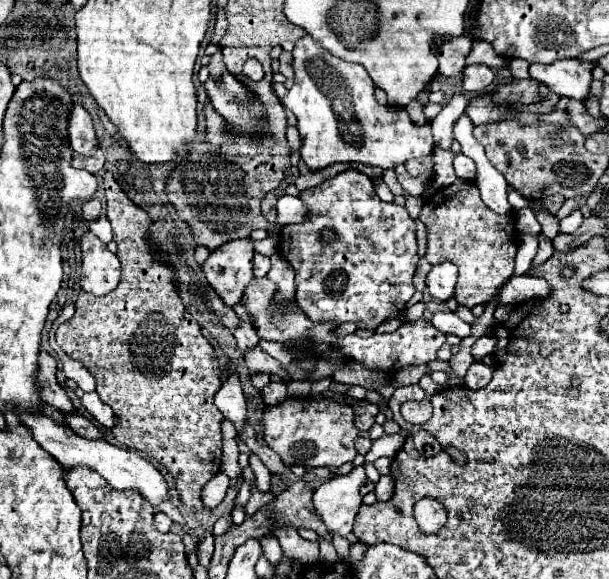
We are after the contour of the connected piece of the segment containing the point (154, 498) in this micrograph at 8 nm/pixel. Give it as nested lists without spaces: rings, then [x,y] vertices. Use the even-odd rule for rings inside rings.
[[[21,415],[21,423],[25,423],[31,431],[33,431],[33,439],[37,439],[37,443],[51,453],[65,469],[73,469],[73,467],[89,467],[93,471],[97,471],[107,483],[111,483],[113,489],[117,491],[139,491],[151,507],[159,507],[163,501],[169,501],[169,485],[165,481],[165,477],[161,475],[161,471],[151,465],[145,457],[141,457],[137,451],[129,451],[129,449],[121,449],[115,447],[107,441],[91,441],[91,439],[83,439],[77,433],[73,433],[71,429],[67,429],[65,425],[55,423],[53,419],[41,415],[41,417],[33,417],[33,415]]]

